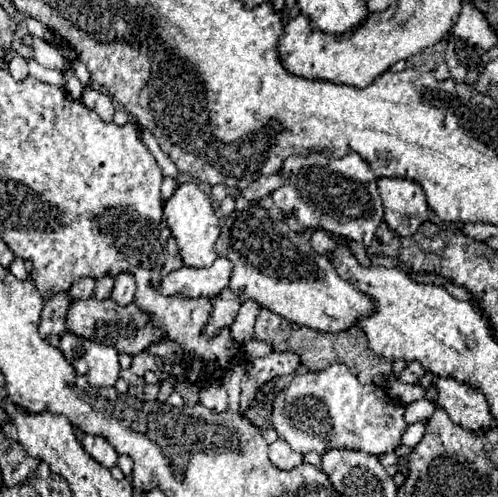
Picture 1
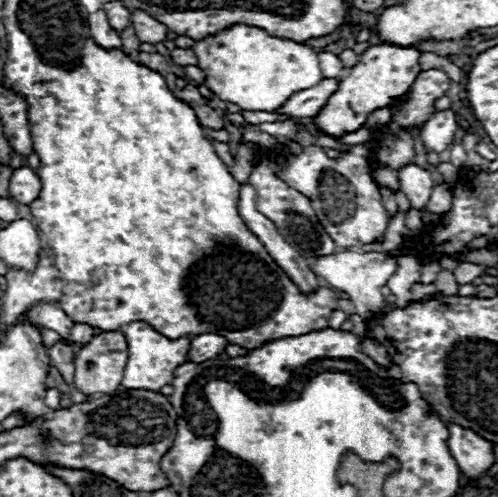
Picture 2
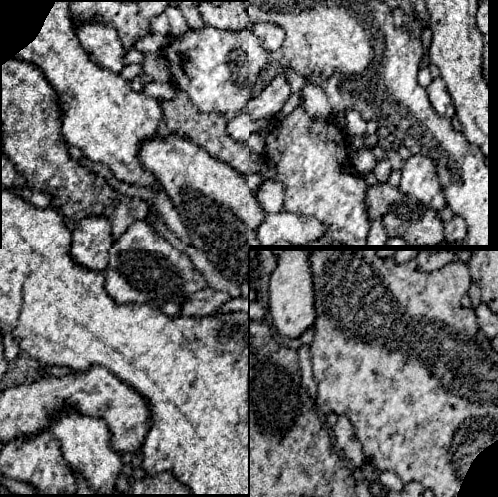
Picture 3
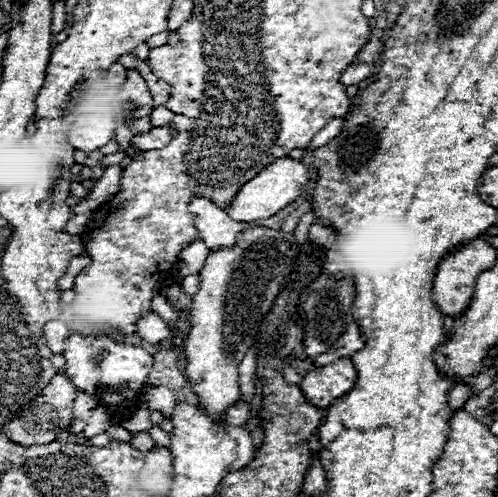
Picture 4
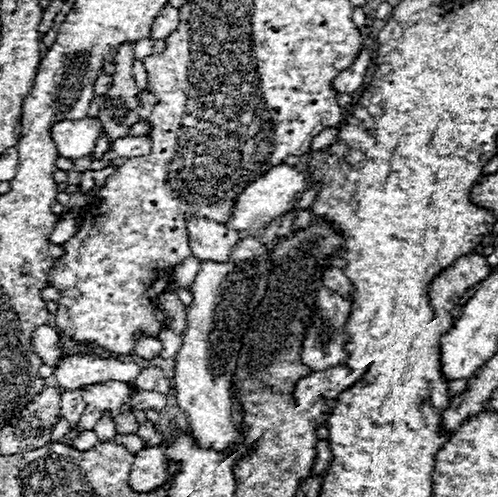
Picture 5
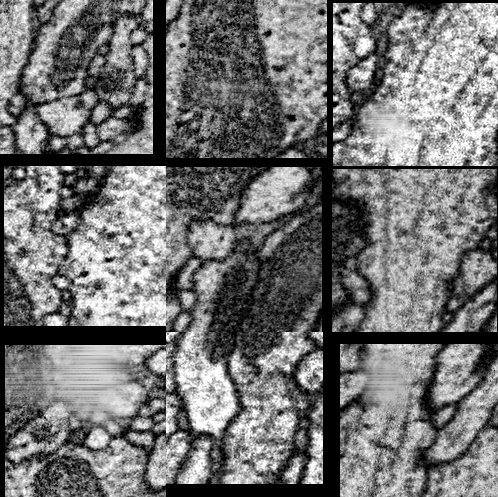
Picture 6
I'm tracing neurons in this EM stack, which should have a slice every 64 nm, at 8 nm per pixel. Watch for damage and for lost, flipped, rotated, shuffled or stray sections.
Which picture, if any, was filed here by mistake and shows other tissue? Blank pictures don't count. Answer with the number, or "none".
2

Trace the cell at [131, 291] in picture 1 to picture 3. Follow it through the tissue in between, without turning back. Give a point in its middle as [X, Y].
[376, 239]

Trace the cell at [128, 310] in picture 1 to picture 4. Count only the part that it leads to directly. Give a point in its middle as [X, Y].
[133, 108]

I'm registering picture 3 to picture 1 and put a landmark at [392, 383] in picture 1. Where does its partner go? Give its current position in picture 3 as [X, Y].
[156, 77]

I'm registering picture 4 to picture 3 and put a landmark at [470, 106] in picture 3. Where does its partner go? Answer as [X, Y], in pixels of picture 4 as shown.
[9, 127]

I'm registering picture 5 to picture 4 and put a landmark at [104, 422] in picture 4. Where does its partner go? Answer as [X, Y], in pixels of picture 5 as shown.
[94, 429]

